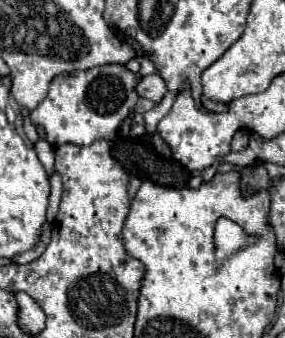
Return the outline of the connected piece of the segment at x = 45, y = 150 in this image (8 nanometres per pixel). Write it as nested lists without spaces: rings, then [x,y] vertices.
[[[37,140],[33,146],[39,162],[43,164],[45,172],[51,176],[53,174],[53,146],[47,140]]]

